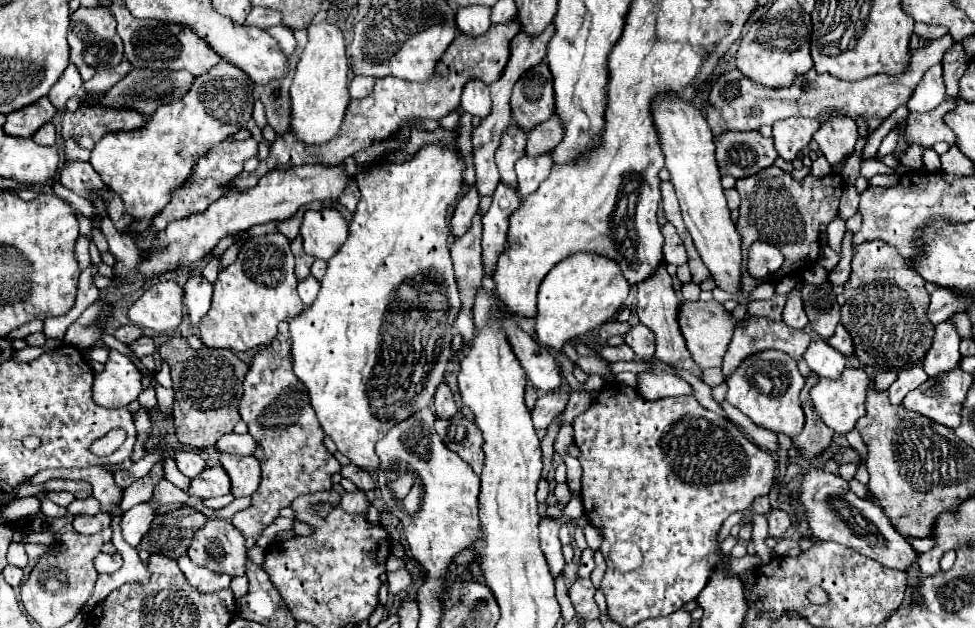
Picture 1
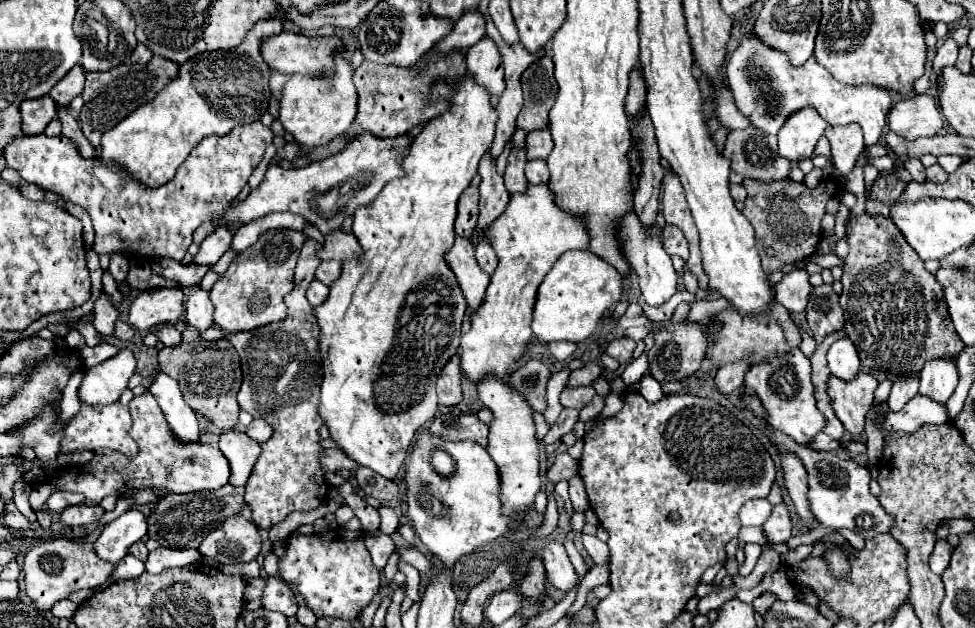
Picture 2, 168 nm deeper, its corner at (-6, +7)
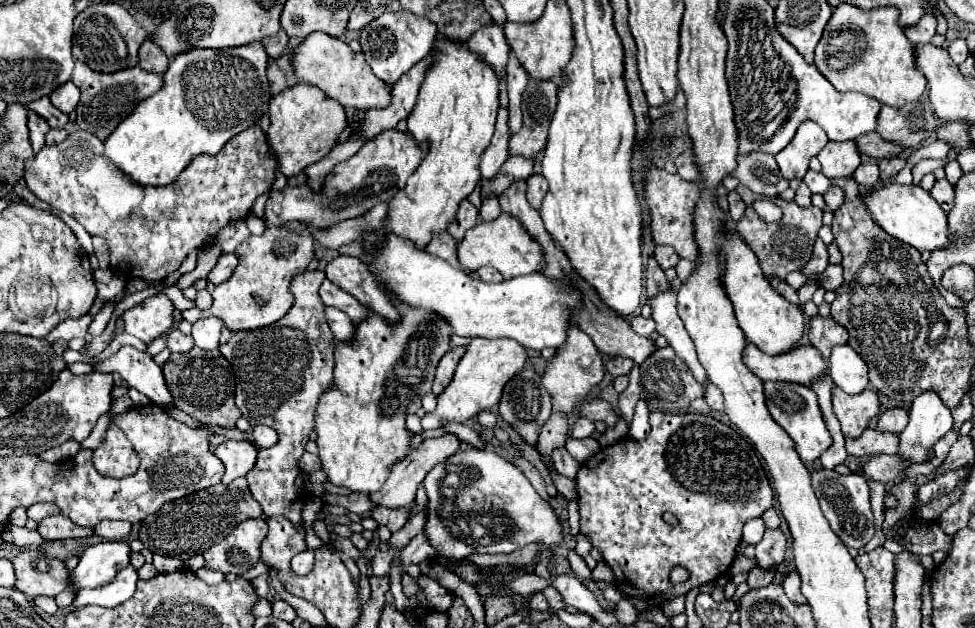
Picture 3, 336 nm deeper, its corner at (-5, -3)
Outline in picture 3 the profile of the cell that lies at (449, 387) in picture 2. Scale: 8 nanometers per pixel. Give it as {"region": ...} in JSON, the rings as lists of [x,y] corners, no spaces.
{"region":[[[459,346],[459,348],[451,348],[439,362],[437,366],[437,372],[435,372],[435,382],[433,382],[433,394],[437,396],[439,392],[443,392],[443,388],[451,382],[453,378],[453,372],[459,364],[459,360],[463,358],[465,354],[465,346]]]}

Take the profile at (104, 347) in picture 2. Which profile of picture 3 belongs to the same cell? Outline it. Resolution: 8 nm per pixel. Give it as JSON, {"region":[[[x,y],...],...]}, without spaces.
{"region":[[[121,346],[117,354],[109,356],[101,364],[94,364],[93,368],[97,372],[119,374],[131,388],[137,388],[141,394],[149,396],[157,406],[173,406],[161,368],[149,354],[143,354],[133,346]]]}

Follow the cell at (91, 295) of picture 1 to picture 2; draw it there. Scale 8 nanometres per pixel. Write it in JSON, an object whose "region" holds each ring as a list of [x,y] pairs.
{"region":[[[260,122],[236,126],[226,136],[208,136],[190,152],[174,180],[158,190],[144,188],[116,164],[84,160],[64,136],[48,138],[46,134],[38,134],[16,138],[4,148],[4,158],[6,166],[18,170],[28,184],[56,192],[88,210],[96,232],[92,248],[98,256],[122,252],[142,260],[174,258],[180,262],[192,244],[194,230],[220,214],[224,204],[234,200],[248,184],[254,166],[262,160],[272,138],[272,130]]]}

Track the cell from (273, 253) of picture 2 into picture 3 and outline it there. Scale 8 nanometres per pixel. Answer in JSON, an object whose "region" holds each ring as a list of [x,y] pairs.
{"region":[[[305,222],[269,226],[261,236],[249,236],[235,250],[239,266],[229,280],[215,288],[213,306],[203,314],[221,318],[231,332],[253,330],[281,320],[293,306],[291,278],[307,268],[313,252],[315,238]]]}

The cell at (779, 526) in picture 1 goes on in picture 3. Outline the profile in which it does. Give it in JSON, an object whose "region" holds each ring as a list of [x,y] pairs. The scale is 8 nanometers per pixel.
{"region":[[[775,528],[775,530],[765,530],[763,540],[755,546],[755,556],[757,556],[757,566],[759,568],[771,568],[775,564],[781,564],[785,558],[785,534]]]}

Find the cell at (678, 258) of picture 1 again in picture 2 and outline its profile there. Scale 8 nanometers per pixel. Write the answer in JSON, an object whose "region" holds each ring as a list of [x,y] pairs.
{"region":[[[670,224],[664,226],[664,250],[670,256],[680,256],[682,260],[688,260],[688,242],[680,228],[672,228]]]}

